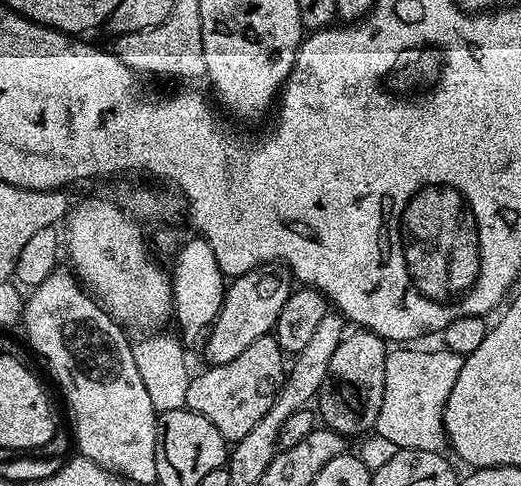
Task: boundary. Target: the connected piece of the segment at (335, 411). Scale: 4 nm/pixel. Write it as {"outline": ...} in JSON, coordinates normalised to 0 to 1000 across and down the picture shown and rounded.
{"outline":[[[693,677],[666,679],[637,743],[630,749],[630,776],[607,815],[608,852],[631,885],[666,899],[716,889],[733,860],[737,825],[737,751],[745,728],[743,700],[722,685]]]}

